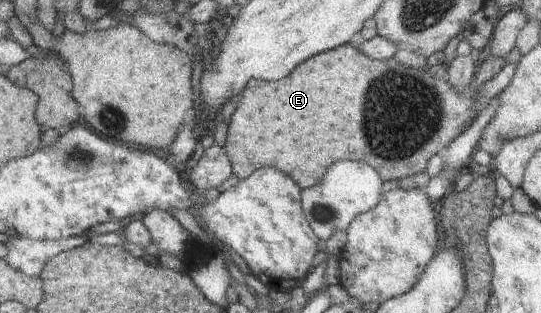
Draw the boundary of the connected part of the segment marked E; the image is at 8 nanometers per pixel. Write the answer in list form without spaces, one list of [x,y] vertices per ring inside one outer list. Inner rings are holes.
[[[344,45],[333,50],[329,50],[325,53],[315,55],[315,57],[305,61],[297,67],[297,71],[293,71],[293,75],[289,75],[289,79],[283,79],[279,83],[265,83],[265,81],[253,81],[249,82],[246,87],[243,96],[240,97],[236,110],[233,115],[235,119],[230,122],[230,125],[226,133],[226,142],[224,148],[226,149],[229,159],[232,163],[234,174],[239,176],[242,180],[247,179],[249,173],[255,173],[259,167],[277,167],[281,171],[285,171],[287,175],[291,175],[301,189],[315,187],[327,171],[327,167],[339,159],[355,159],[355,161],[363,161],[365,165],[370,165],[377,170],[377,173],[384,178],[385,181],[395,180],[398,181],[403,177],[409,177],[417,173],[425,172],[427,169],[427,163],[433,155],[443,156],[447,151],[450,143],[455,141],[466,129],[469,127],[469,123],[473,123],[477,115],[477,101],[475,101],[475,95],[479,91],[479,87],[483,87],[487,81],[491,81],[495,75],[507,65],[507,58],[501,59],[501,57],[495,57],[495,55],[485,54],[480,60],[480,64],[475,74],[475,81],[473,85],[469,87],[467,91],[459,93],[455,91],[452,83],[449,83],[447,78],[431,77],[428,72],[420,69],[413,69],[412,67],[405,67],[403,63],[397,63],[393,58],[386,60],[374,60],[369,59],[369,56],[363,55],[353,45]]]

